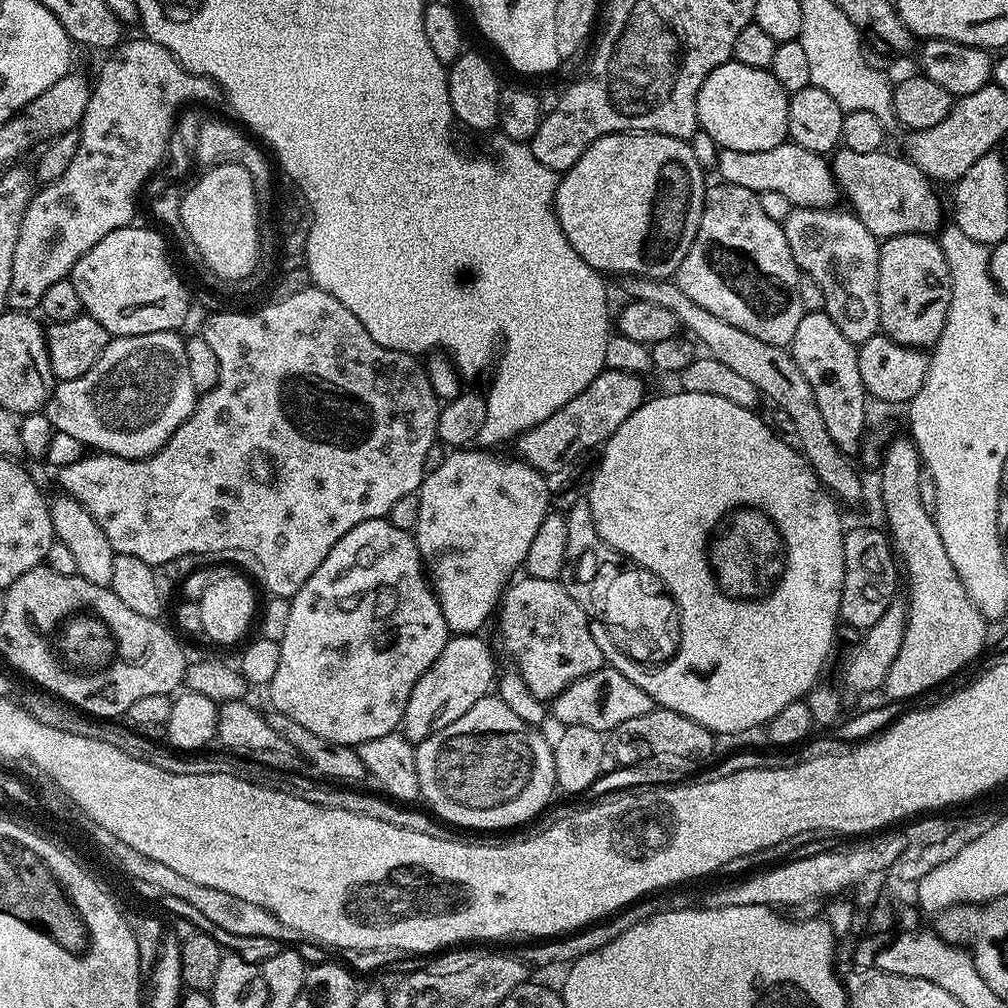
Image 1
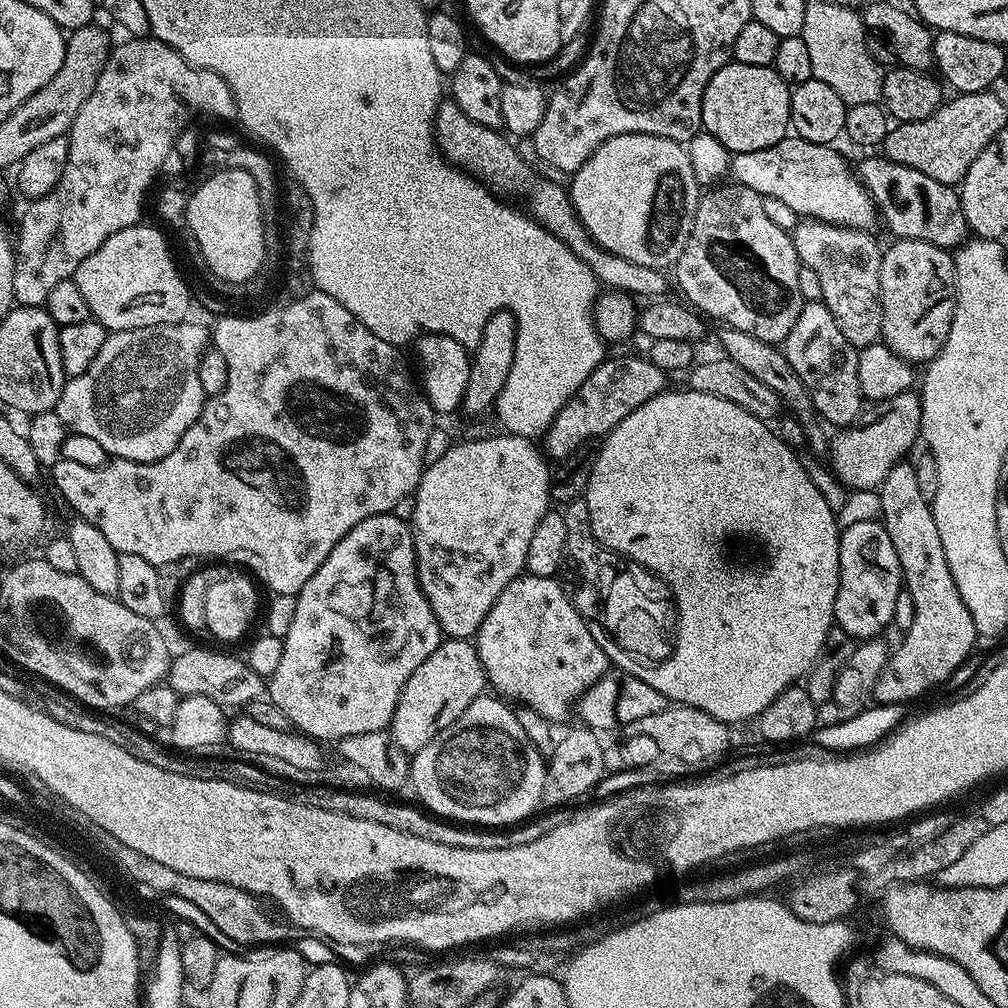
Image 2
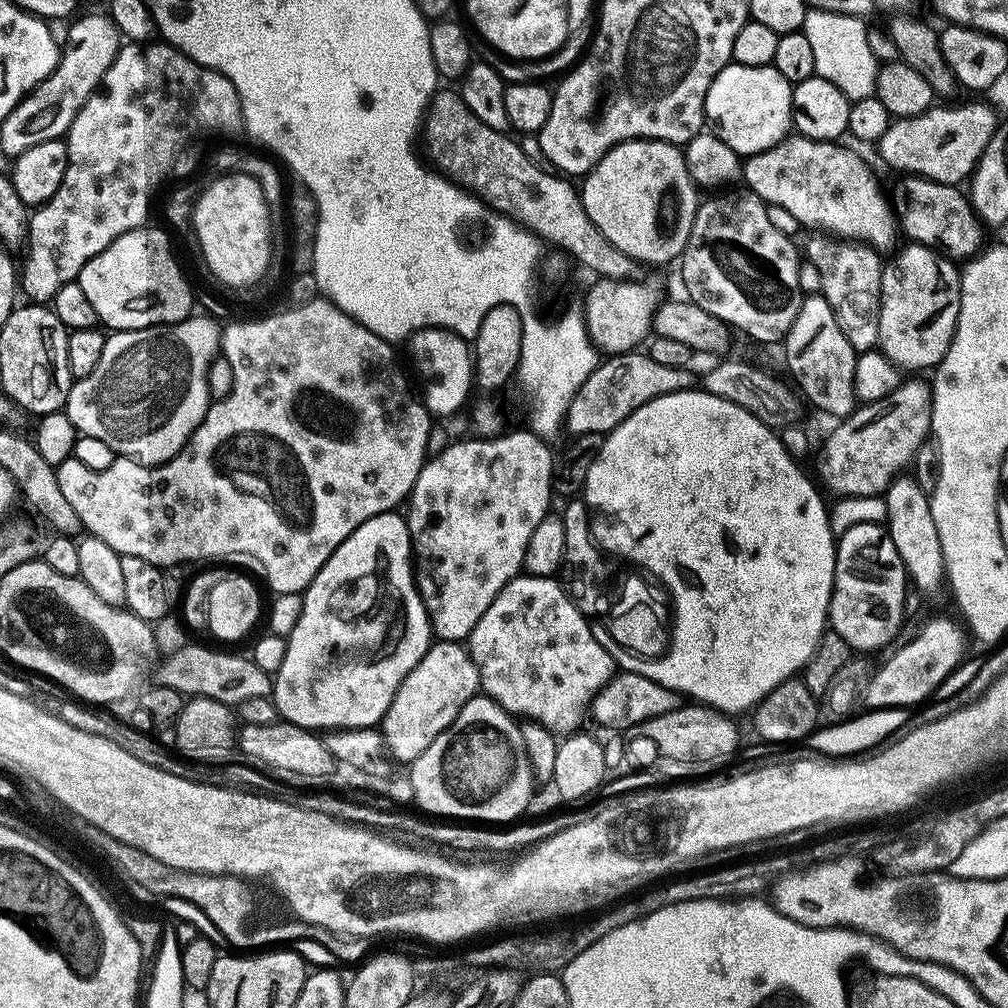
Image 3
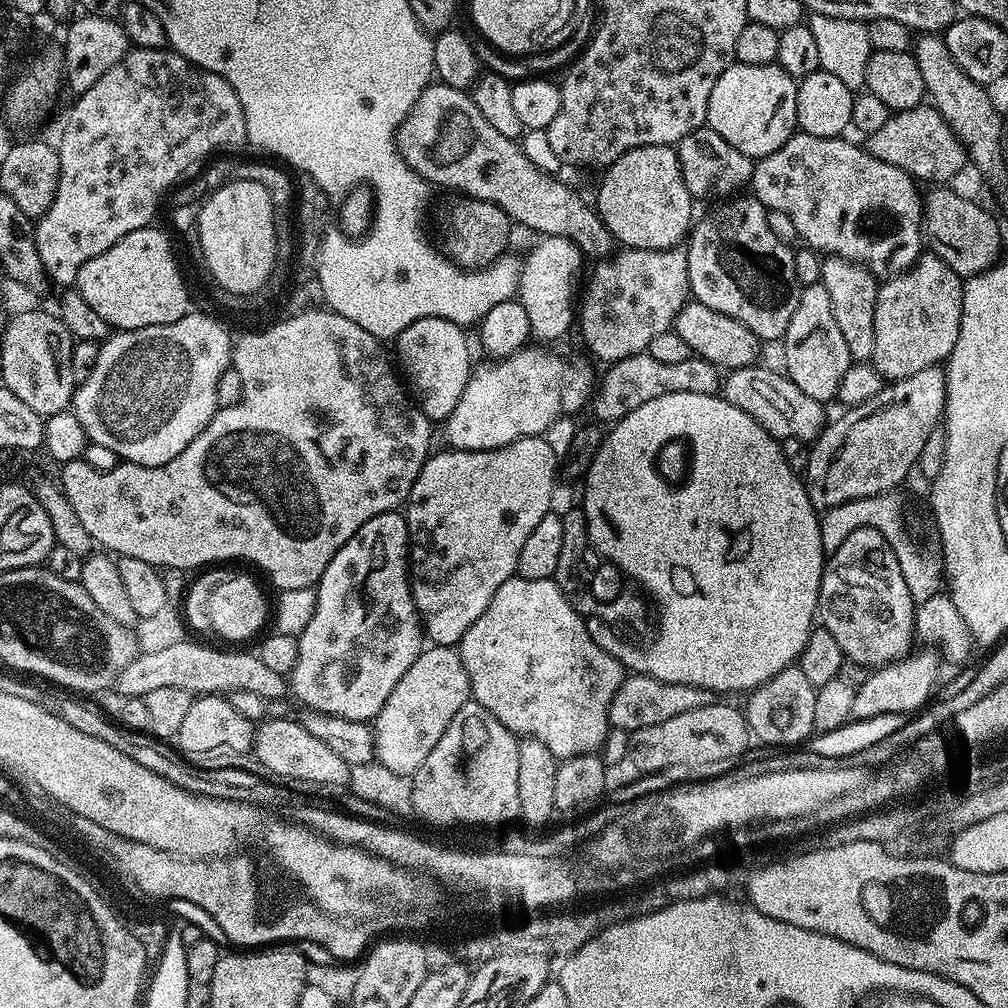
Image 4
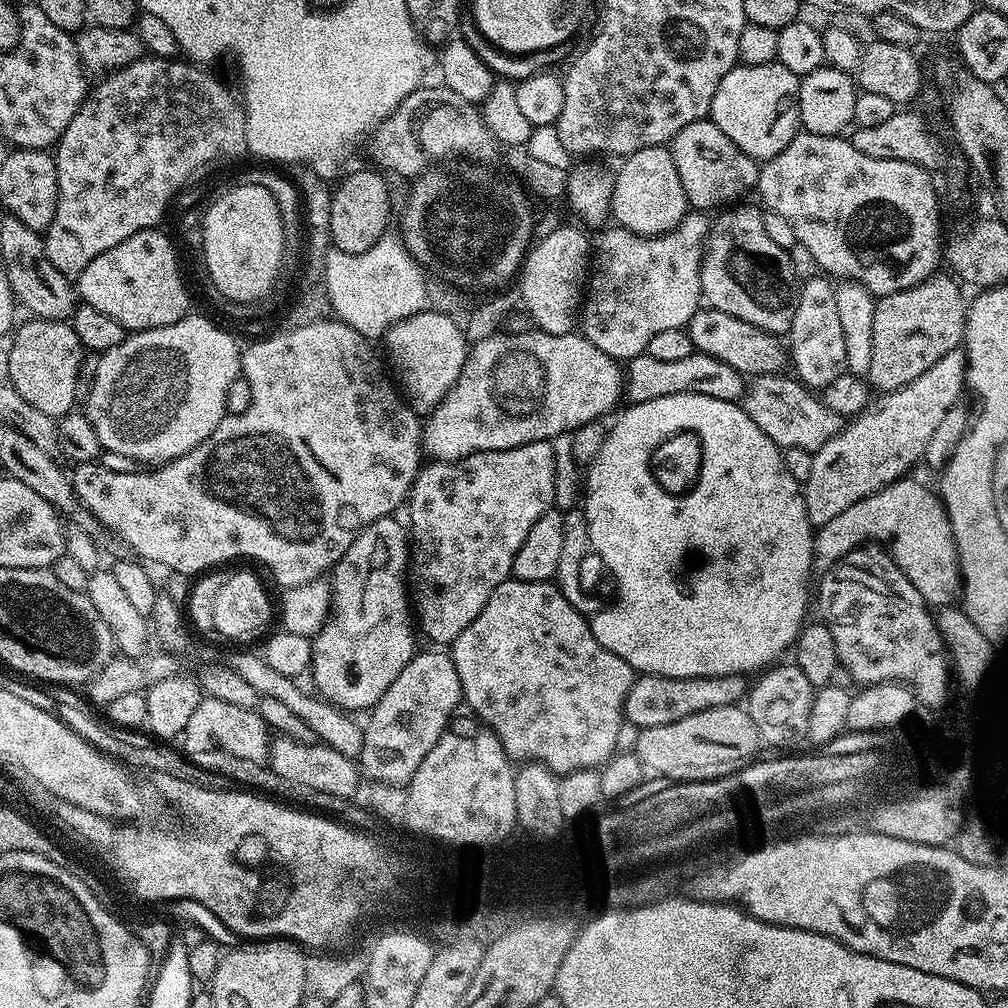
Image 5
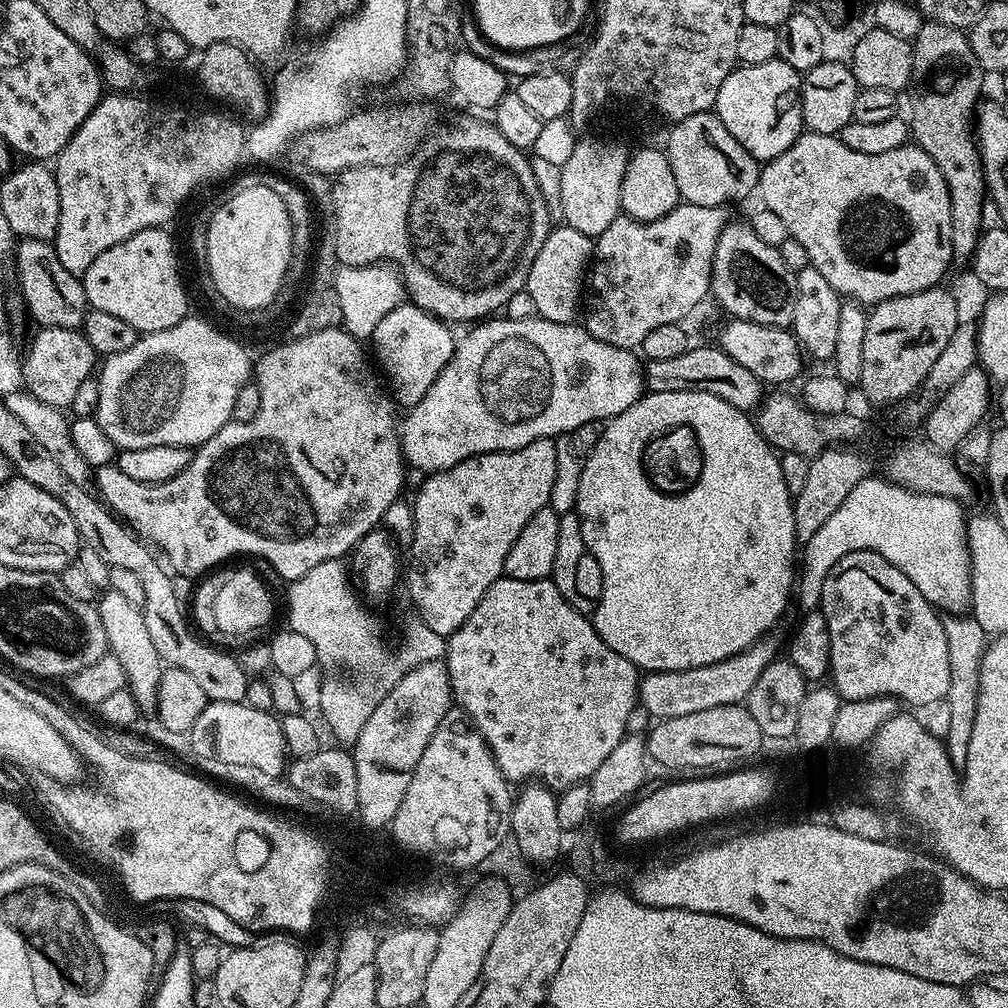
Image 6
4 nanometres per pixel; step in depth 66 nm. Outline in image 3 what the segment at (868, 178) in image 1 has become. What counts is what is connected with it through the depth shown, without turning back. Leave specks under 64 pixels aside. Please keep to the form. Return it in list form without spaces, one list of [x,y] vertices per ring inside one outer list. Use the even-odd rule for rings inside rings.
[[[908,176],[904,184],[904,201],[898,204],[898,224],[904,232],[917,244],[925,244],[928,248],[948,257],[953,262],[964,262],[977,255],[985,243],[982,221],[972,209],[972,201],[954,184],[939,184],[933,180],[925,180],[922,176]]]

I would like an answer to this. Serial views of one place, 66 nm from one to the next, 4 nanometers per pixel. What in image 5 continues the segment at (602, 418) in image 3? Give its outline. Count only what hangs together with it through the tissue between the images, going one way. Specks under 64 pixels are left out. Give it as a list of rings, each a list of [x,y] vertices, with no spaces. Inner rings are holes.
[[[694,351],[690,358],[681,358],[675,362],[661,362],[659,358],[650,358],[647,354],[636,356],[627,361],[624,391],[628,404],[650,402],[654,398],[666,398],[670,394],[697,392],[719,400],[739,401],[744,395],[746,378],[734,366],[710,358],[710,354]]]

